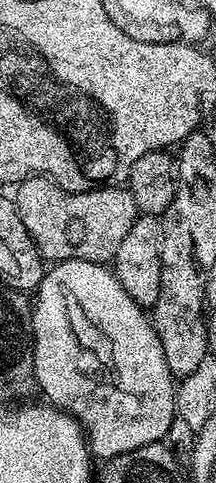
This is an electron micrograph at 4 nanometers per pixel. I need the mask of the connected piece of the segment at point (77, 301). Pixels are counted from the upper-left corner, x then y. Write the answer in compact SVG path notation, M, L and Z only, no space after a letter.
M61 261L52 264L50 268L46 270L45 276L42 283L39 284L37 292L33 297L33 312L31 314L31 330L35 333L35 384L37 386L38 392L43 392L48 402L54 405L55 408L63 410L63 412L68 413L71 417L75 418L80 425L83 426L84 434L89 442L89 448L96 458L103 457L102 459L110 459L121 455L125 451L133 451L137 447L145 447L146 445L154 445L156 443L162 442L164 440L163 436L171 429L171 424L176 424L177 414L175 411L175 390L177 388L176 382L171 376L169 367L165 363L165 355L161 351L161 343L159 342L159 337L155 334L155 327L151 324L148 314L144 312L140 306L136 305L135 300L130 297L125 291L125 287L121 287L121 283L115 277L114 272L106 264L98 265L97 263L89 263L88 261Z

